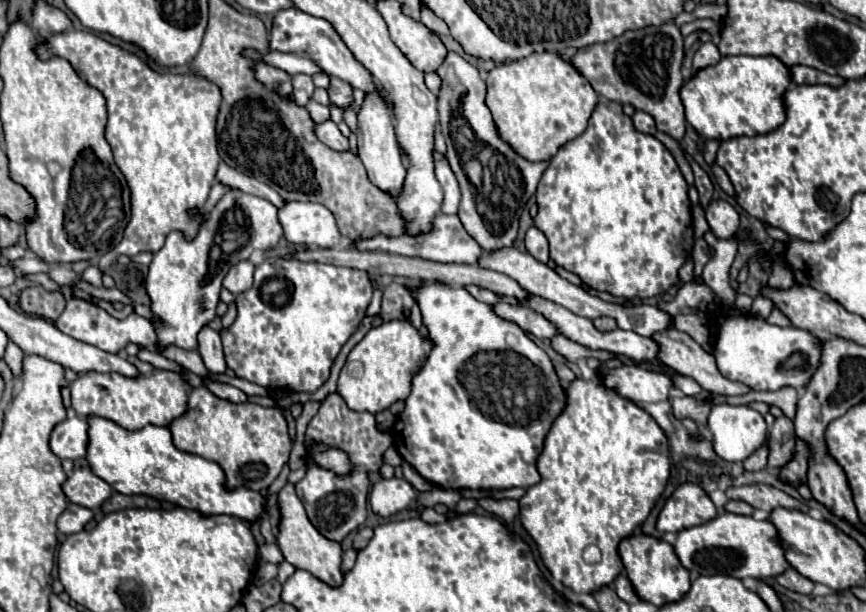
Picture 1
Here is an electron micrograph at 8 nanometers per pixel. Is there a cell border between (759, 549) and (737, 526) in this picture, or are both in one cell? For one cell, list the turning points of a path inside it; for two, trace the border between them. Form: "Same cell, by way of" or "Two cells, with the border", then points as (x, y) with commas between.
Same cell, by way of (745, 542)

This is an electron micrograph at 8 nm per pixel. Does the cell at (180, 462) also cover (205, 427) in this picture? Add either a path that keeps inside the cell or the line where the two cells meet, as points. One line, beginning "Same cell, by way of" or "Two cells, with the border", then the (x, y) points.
Two cells, with the border (169, 426), (174, 445), (180, 451), (193, 453), (195, 456), (215, 461), (215, 464), (220, 465), (224, 470), (227, 486), (230, 487)

